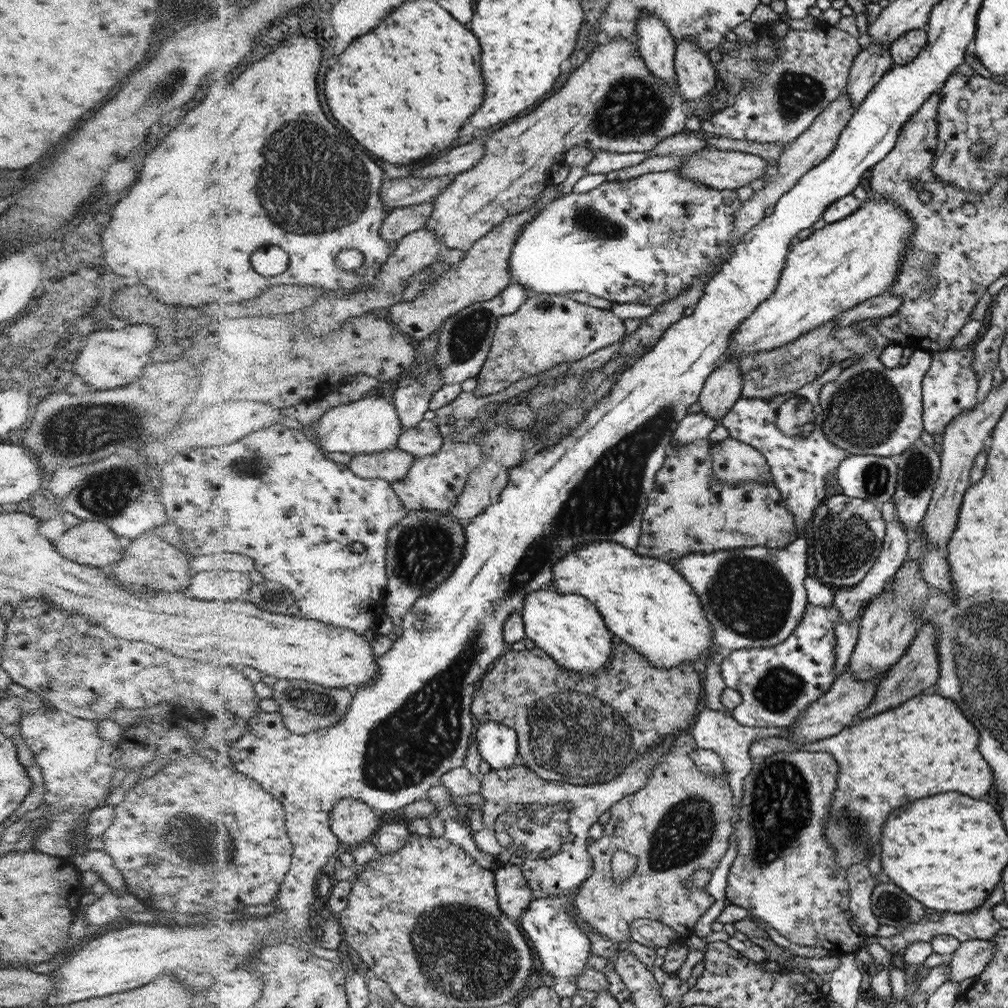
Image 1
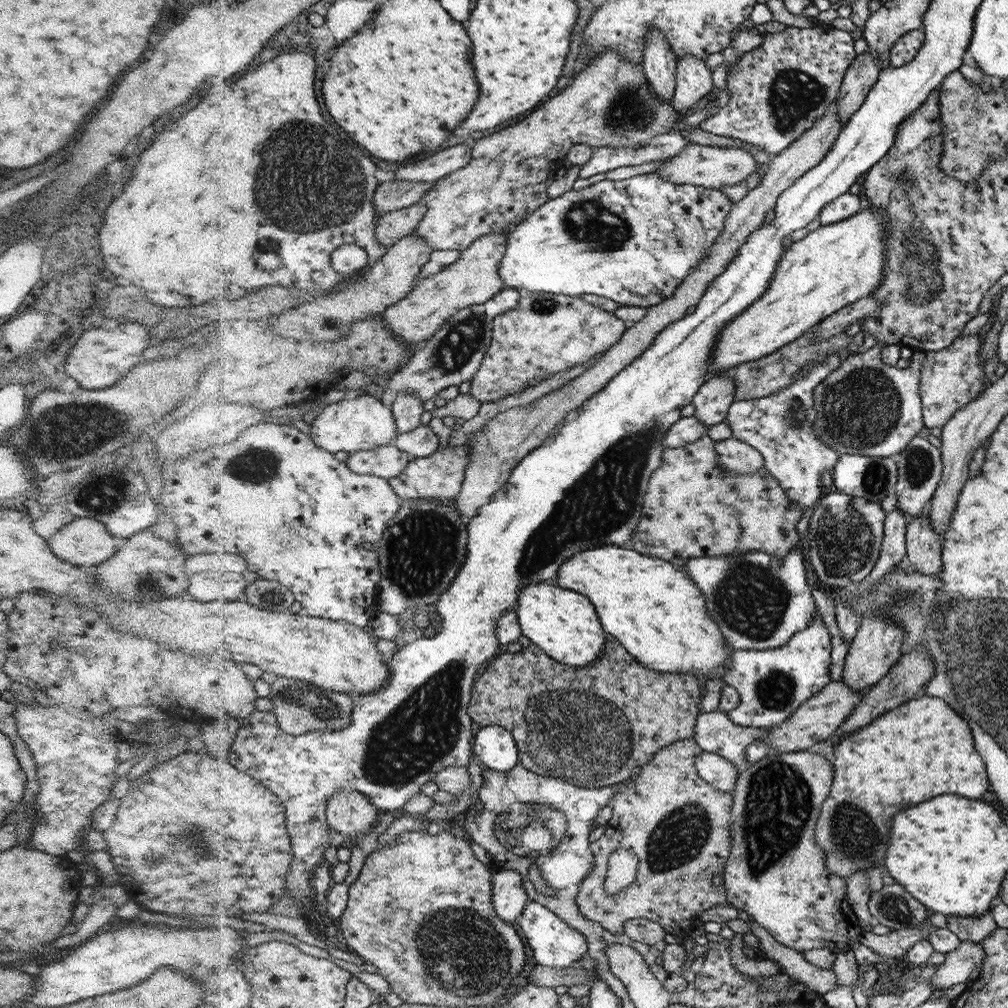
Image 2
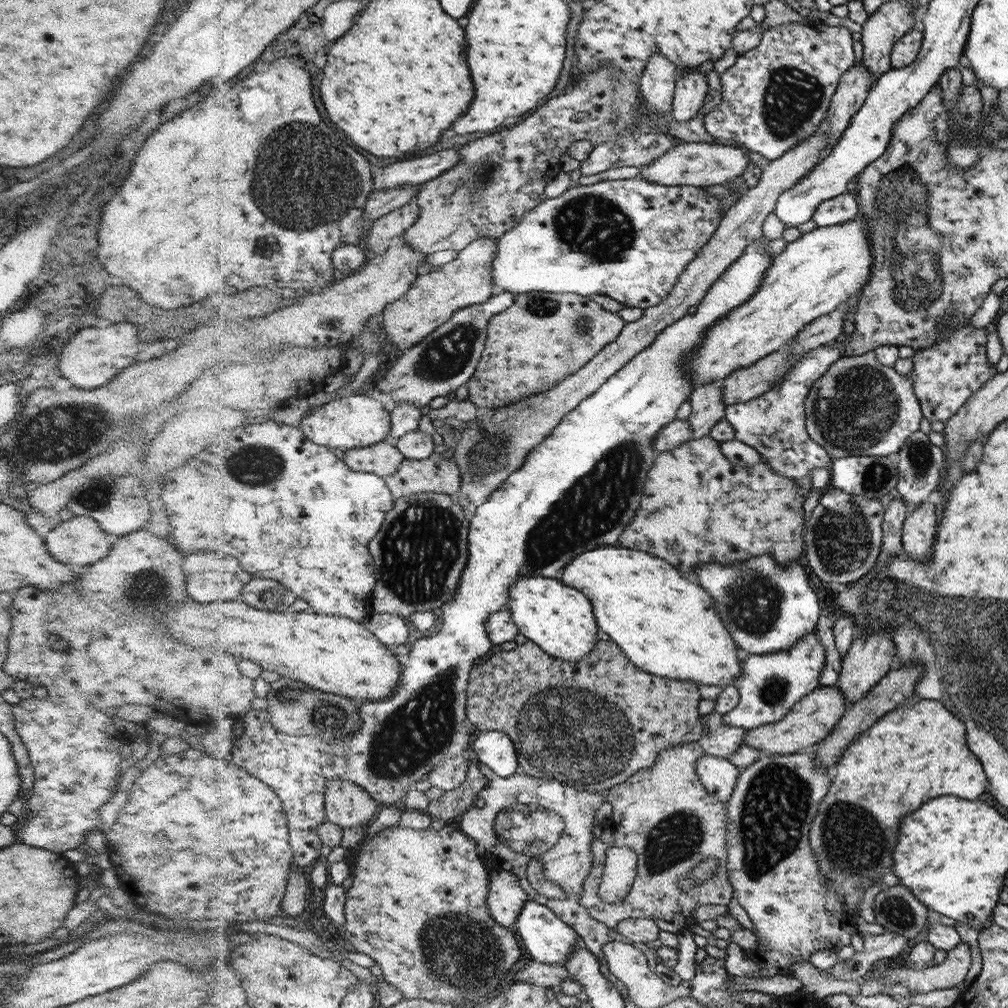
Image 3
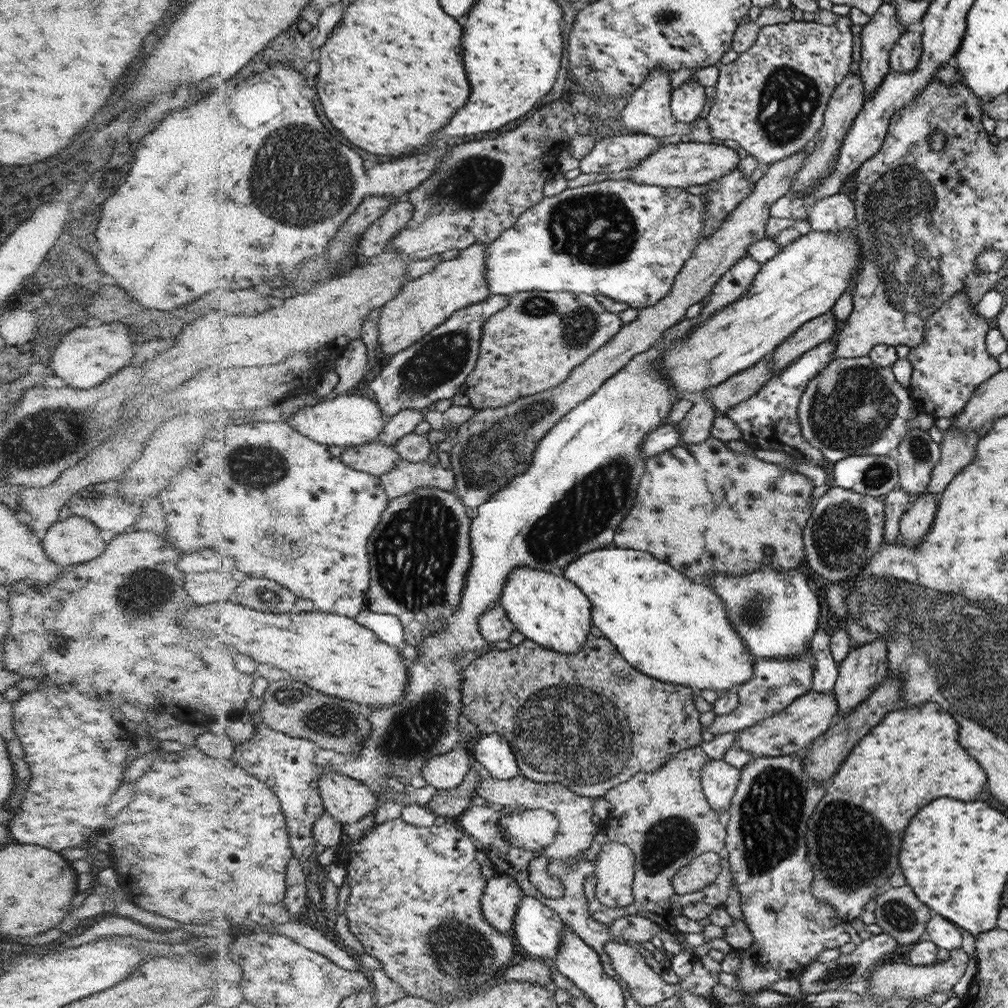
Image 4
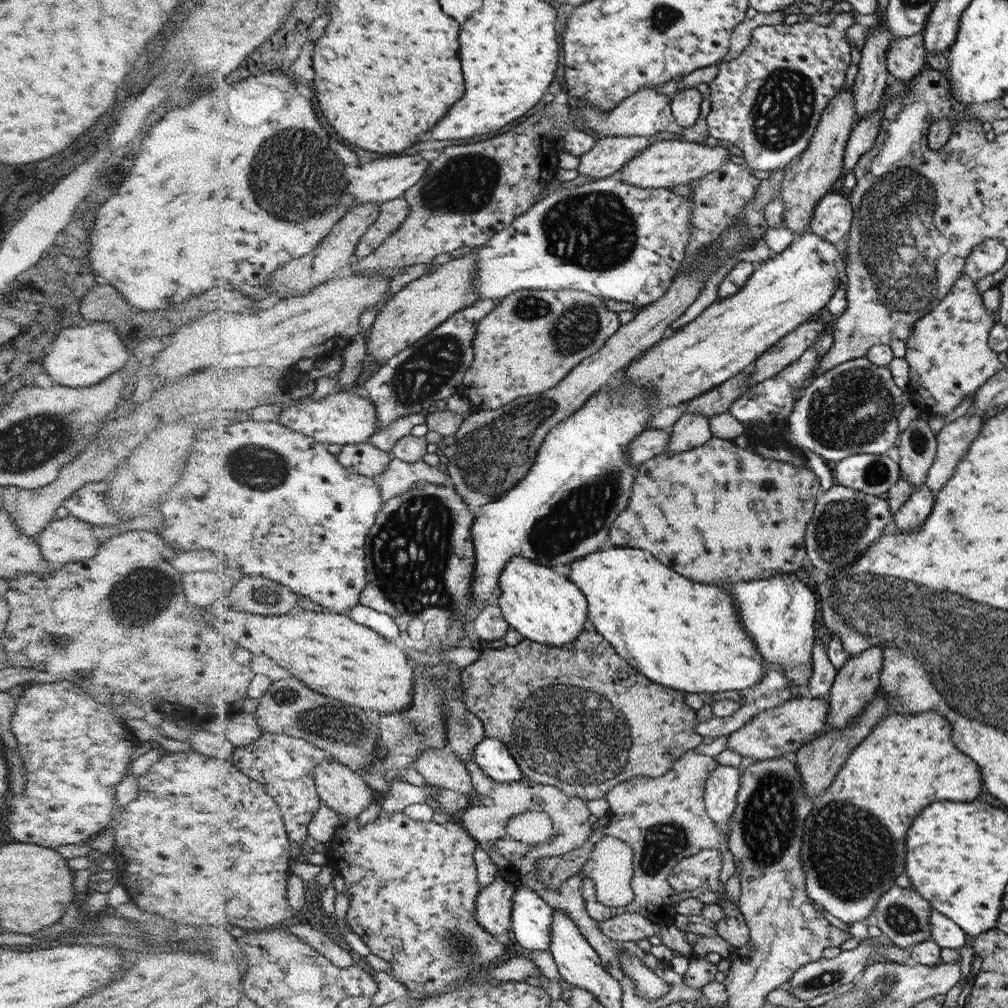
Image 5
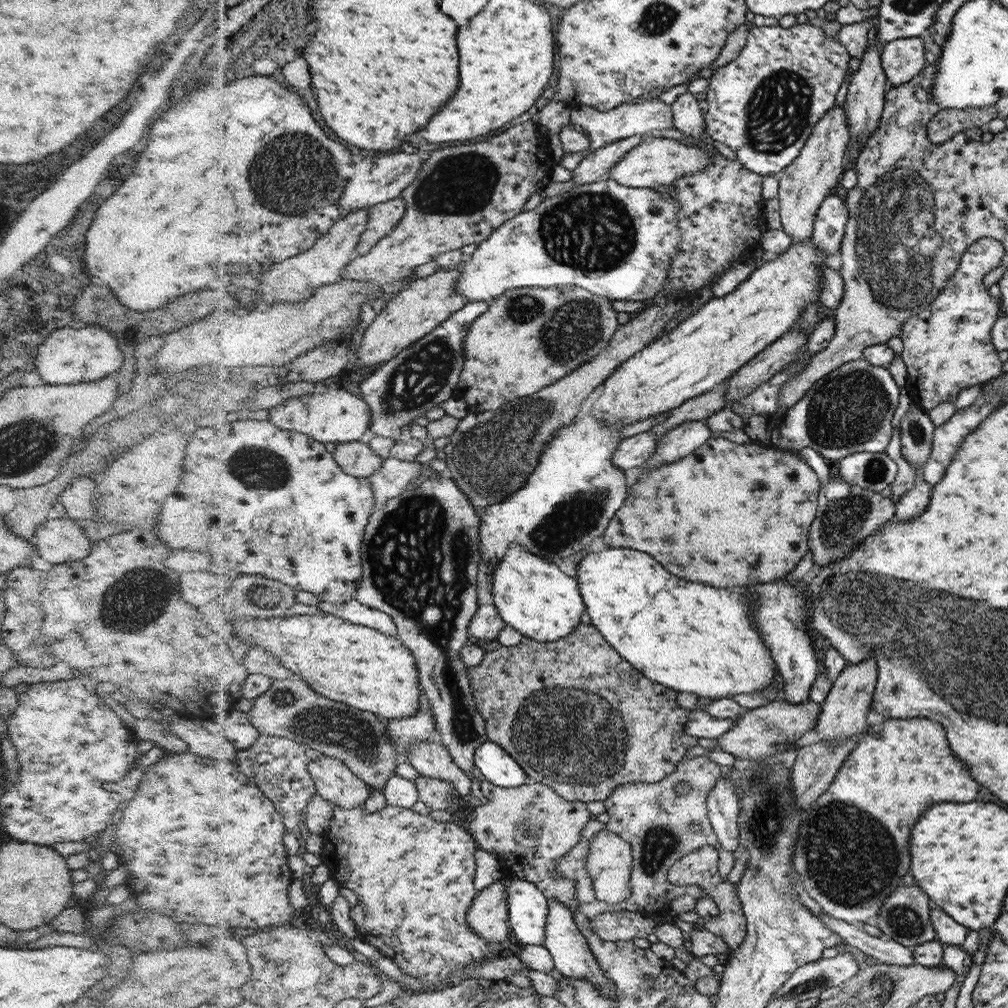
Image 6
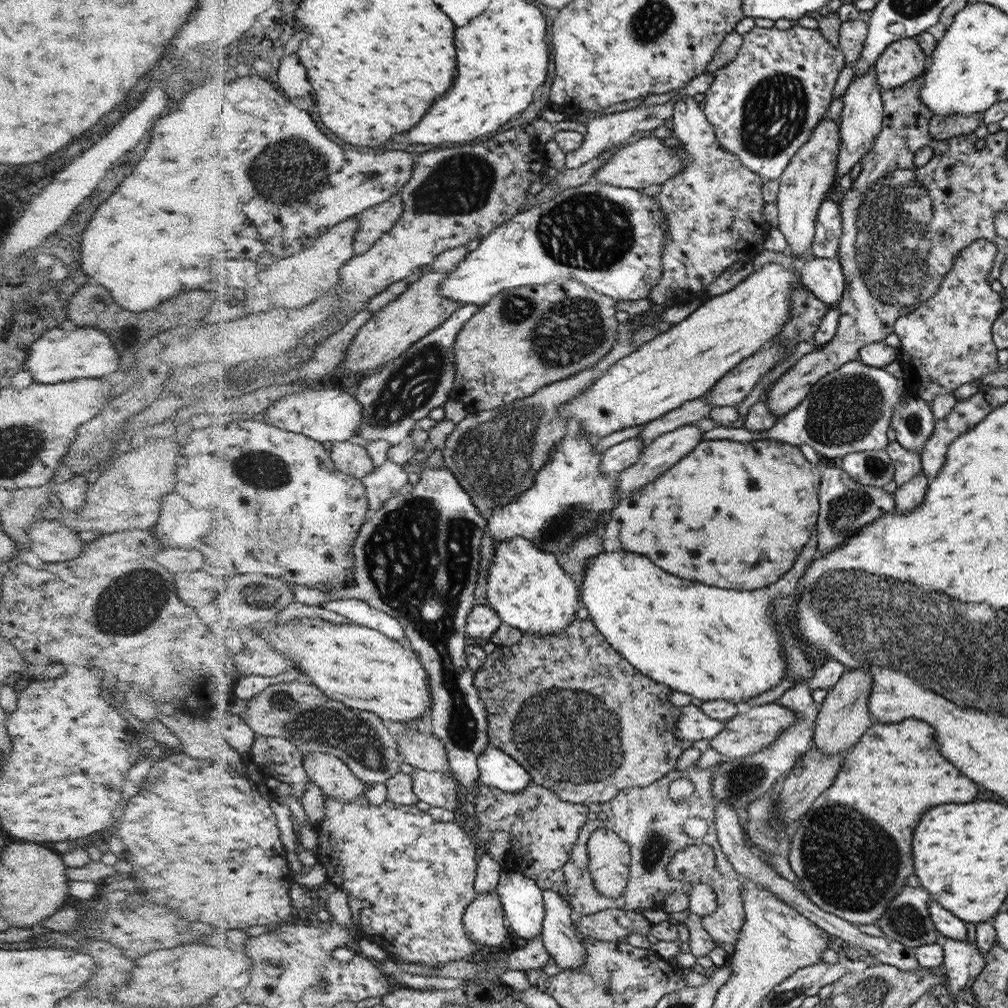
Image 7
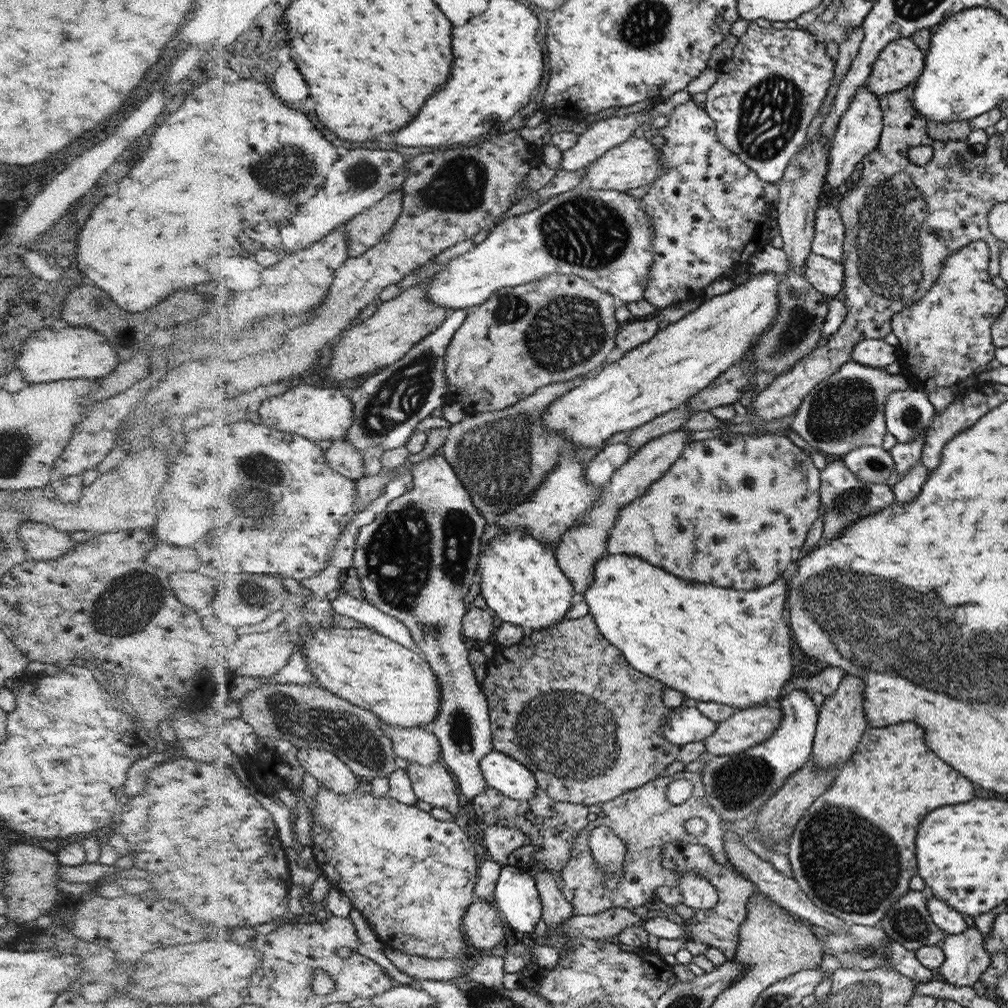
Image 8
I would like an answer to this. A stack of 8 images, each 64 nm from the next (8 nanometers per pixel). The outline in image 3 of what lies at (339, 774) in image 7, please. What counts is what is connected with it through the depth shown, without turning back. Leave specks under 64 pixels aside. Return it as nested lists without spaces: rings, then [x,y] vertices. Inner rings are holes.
[[[350,780],[328,781],[326,807],[328,821],[342,828],[368,827],[382,810],[366,788]]]

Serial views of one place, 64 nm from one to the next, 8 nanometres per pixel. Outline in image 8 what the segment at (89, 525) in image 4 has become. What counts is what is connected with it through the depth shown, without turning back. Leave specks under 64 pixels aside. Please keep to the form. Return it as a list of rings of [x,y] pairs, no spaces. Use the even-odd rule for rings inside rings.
[[[28,518],[20,525],[18,536],[26,546],[28,557],[35,559],[56,559],[75,546],[68,532]]]

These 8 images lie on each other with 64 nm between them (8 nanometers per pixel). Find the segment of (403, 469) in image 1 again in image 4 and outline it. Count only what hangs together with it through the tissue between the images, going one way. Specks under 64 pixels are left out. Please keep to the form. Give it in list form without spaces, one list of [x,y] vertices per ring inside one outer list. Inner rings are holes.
[[[379,442],[348,447],[341,457],[348,466],[380,477],[392,472],[402,459],[396,447],[388,447]]]

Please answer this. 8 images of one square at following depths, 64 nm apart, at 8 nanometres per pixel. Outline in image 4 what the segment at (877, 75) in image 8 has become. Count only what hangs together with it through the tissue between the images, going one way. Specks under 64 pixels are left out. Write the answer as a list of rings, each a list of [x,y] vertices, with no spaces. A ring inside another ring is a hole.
[[[910,30],[900,35],[898,42],[889,51],[889,64],[893,72],[912,72],[923,58],[921,31]]]

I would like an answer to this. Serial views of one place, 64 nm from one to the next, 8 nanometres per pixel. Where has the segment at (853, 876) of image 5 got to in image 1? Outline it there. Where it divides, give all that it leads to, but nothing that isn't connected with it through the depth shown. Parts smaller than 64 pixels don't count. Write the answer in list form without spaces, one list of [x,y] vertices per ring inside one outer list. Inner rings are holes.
[[[927,692],[828,739],[796,744],[782,737],[758,738],[749,753],[757,761],[782,751],[831,752],[840,770],[824,839],[835,851],[838,868],[847,871],[858,862],[866,862],[870,852],[880,846],[882,826],[896,806],[938,792],[964,792],[980,799],[993,786],[992,770],[978,752],[978,732],[962,712],[954,700]]]

